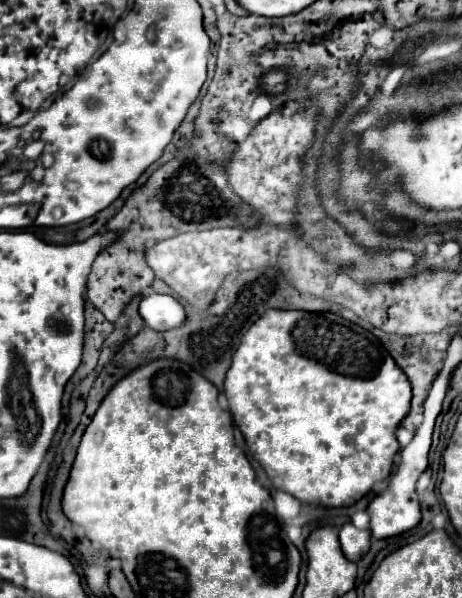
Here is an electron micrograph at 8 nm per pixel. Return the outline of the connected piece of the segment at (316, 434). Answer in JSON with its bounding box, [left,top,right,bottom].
[224,310,412,506]

